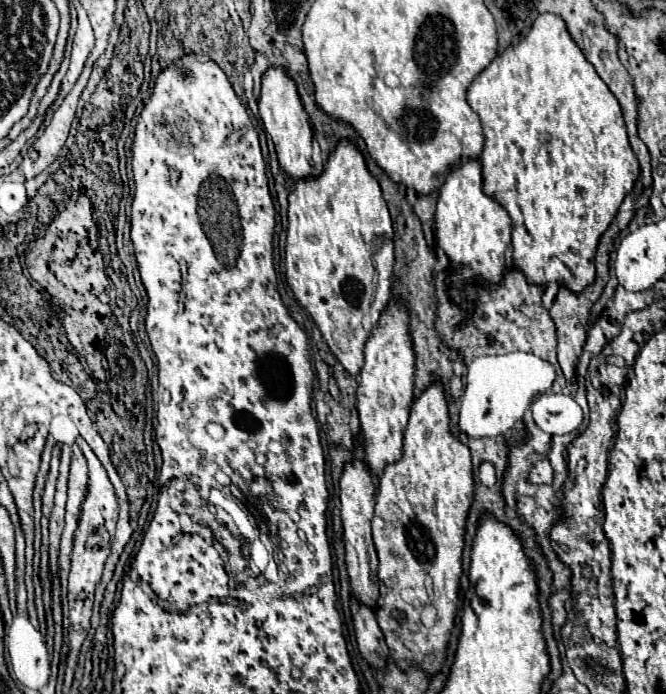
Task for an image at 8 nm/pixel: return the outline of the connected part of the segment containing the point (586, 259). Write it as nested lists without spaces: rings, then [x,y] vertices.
[[[543,13],[535,19],[531,31],[527,33],[527,37],[519,45],[513,45],[513,47],[505,49],[499,57],[495,57],[491,61],[491,65],[487,69],[483,69],[479,73],[479,77],[471,83],[471,87],[467,91],[467,103],[479,115],[481,125],[483,125],[483,133],[485,133],[485,147],[483,147],[483,153],[481,153],[483,191],[489,197],[493,197],[509,213],[509,217],[513,221],[513,241],[511,241],[511,245],[513,245],[513,265],[515,265],[515,269],[521,269],[521,273],[525,273],[525,279],[529,281],[529,285],[545,287],[549,283],[559,283],[565,289],[573,289],[573,293],[581,293],[581,289],[585,289],[585,285],[593,285],[593,277],[595,277],[595,263],[593,261],[595,261],[595,251],[597,251],[597,245],[599,245],[599,237],[607,231],[607,227],[615,219],[617,209],[623,203],[623,197],[633,189],[633,183],[639,175],[639,163],[637,163],[637,157],[635,157],[635,153],[629,145],[623,115],[621,115],[621,107],[619,107],[615,95],[601,81],[601,77],[595,73],[593,65],[583,57],[577,43],[567,33],[563,19],[557,17],[557,15],[551,15],[551,13]]]

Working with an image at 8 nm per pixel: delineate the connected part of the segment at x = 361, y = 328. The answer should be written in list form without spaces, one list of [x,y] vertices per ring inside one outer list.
[[[341,141],[335,153],[327,159],[319,177],[295,183],[289,195],[289,229],[285,253],[285,277],[291,291],[317,323],[325,343],[329,345],[337,361],[341,361],[349,375],[357,377],[365,361],[365,343],[371,337],[373,327],[379,325],[381,313],[391,301],[395,257],[393,227],[385,199],[381,195],[379,183],[367,171],[365,159],[355,145]]]

